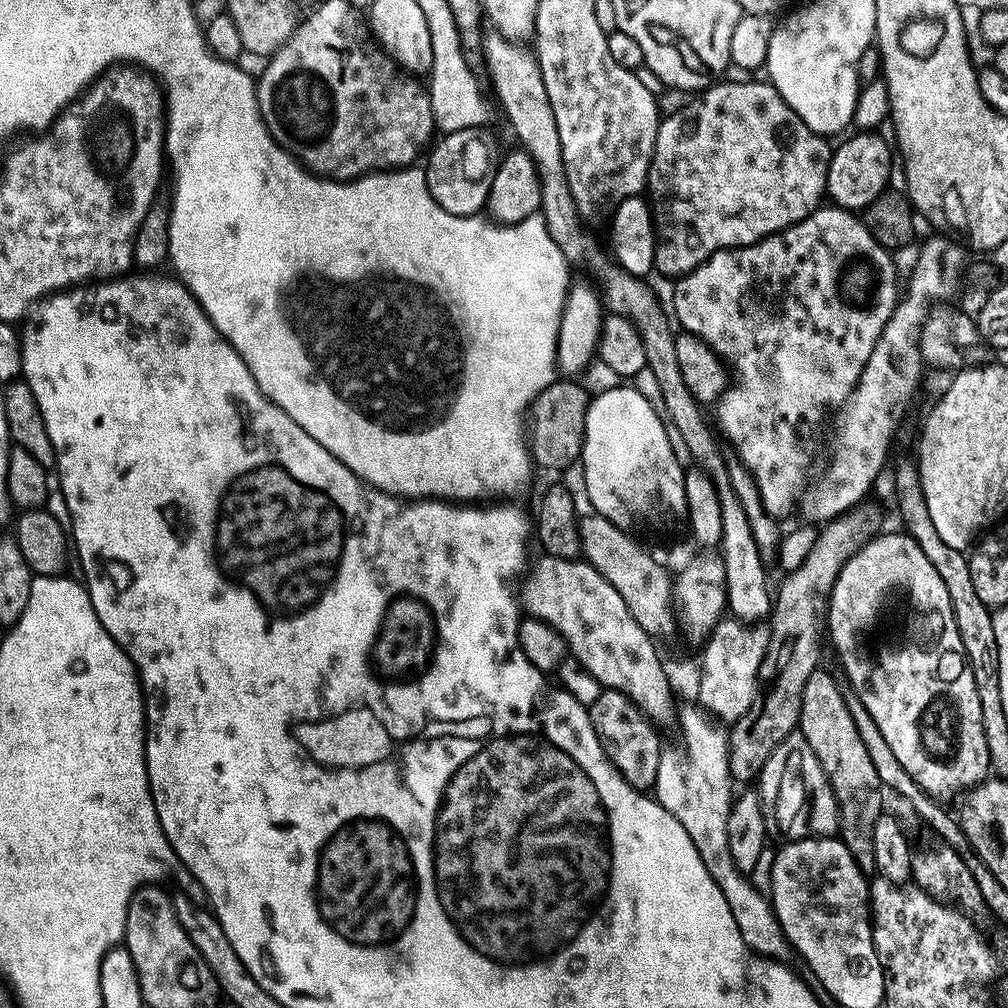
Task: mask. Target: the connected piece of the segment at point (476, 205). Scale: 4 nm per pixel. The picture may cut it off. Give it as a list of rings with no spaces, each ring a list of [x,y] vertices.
[[[483,127],[449,132],[431,145],[424,173],[430,194],[434,194],[434,202],[438,202],[442,210],[455,216],[474,216],[485,211],[490,182],[502,155],[502,147],[496,141],[495,134],[488,131],[487,127]]]

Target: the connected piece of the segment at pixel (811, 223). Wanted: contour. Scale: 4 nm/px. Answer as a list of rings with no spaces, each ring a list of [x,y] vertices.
[[[821,206],[802,222],[781,232],[775,232],[774,235],[767,236],[756,244],[716,252],[709,260],[697,266],[693,272],[687,272],[675,281],[676,289],[672,292],[672,308],[670,304],[670,312],[675,323],[683,331],[702,338],[702,342],[710,345],[732,371],[731,383],[714,405],[717,424],[715,427],[718,432],[720,427],[719,435],[721,437],[724,435],[732,443],[732,448],[736,451],[733,452],[735,459],[744,464],[748,472],[751,472],[758,486],[758,494],[762,498],[762,506],[771,516],[783,518],[790,515],[792,511],[793,513],[797,511],[798,501],[810,480],[808,467],[815,462],[816,451],[820,448],[820,439],[824,436],[824,423],[839,411],[850,396],[852,389],[859,381],[863,367],[866,366],[870,354],[874,351],[874,344],[878,342],[883,327],[890,321],[902,297],[902,280],[896,277],[896,264],[892,261],[892,256],[893,253],[889,249],[882,247],[872,237],[863,219],[855,211],[835,206]]]

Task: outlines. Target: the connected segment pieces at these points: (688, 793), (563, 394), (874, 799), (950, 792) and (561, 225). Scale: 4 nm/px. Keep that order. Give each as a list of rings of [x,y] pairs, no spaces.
[[[699,703],[679,705],[680,744],[661,751],[654,799],[670,810],[670,814],[682,822],[686,834],[690,834],[690,842],[694,842],[702,866],[710,870],[710,878],[718,882],[718,890],[726,894],[726,903],[734,914],[734,922],[738,922],[738,930],[742,930],[746,946],[760,958],[784,958],[790,952],[790,945],[772,909],[771,899],[752,885],[751,879],[734,864],[734,857],[730,854],[726,822],[734,803],[734,781],[728,753],[730,736],[719,727],[723,728]]]
[[[557,378],[542,394],[532,401],[526,413],[526,439],[537,465],[560,472],[581,459],[584,450],[586,414],[590,403],[590,392],[572,378]]]
[[[823,667],[816,668],[814,674],[810,674],[809,680],[806,681],[798,732],[799,735],[806,738],[806,742],[810,742],[810,750],[814,750],[814,754],[818,758],[822,770],[828,775],[828,781],[832,784],[836,801],[840,807],[840,827],[838,832],[843,839],[844,845],[850,850],[854,862],[858,862],[861,870],[865,874],[872,874],[876,872],[874,828],[878,822],[878,818],[882,815],[882,808],[880,808],[882,785],[874,764],[870,760],[869,751],[866,750],[865,743],[862,742],[861,735],[858,734],[858,729],[850,716],[850,710],[847,709],[845,689],[840,689],[839,682],[830,673],[824,671]]]
[[[897,530],[897,532],[885,531],[879,536],[875,536],[872,540],[868,540],[860,547],[848,559],[846,566],[842,566],[840,571],[840,577],[834,582],[832,587],[832,595],[828,598],[828,610],[826,613],[826,632],[836,646],[836,652],[840,655],[840,662],[844,666],[844,672],[848,675],[848,680],[852,683],[850,686],[851,691],[859,697],[862,705],[869,711],[870,718],[877,723],[878,729],[882,732],[884,738],[886,738],[887,745],[890,746],[890,750],[894,750],[894,755],[900,762],[902,762],[903,769],[908,771],[908,774],[912,775],[914,782],[921,787],[922,791],[926,791],[932,797],[940,802],[947,802],[946,800],[959,797],[961,794],[968,791],[969,788],[975,788],[977,784],[983,784],[985,780],[989,779],[990,769],[988,767],[988,751],[986,750],[986,730],[982,730],[982,702],[978,702],[978,690],[974,686],[974,674],[970,670],[968,665],[968,659],[964,656],[964,647],[962,646],[962,638],[958,638],[958,622],[954,622],[954,610],[950,606],[950,594],[946,594],[946,586],[942,582],[942,578],[938,578],[938,570],[934,570],[934,566],[930,566],[930,558],[926,558],[926,554],[922,554],[922,546],[918,546],[918,542],[914,542],[914,538],[910,538],[903,531]]]
[[[488,30],[482,36],[483,56],[484,64],[488,67],[488,78],[492,82],[493,90],[496,91],[500,108],[504,111],[504,116],[508,119],[513,134],[520,139],[519,147],[530,154],[530,158],[538,170],[538,178],[542,186],[542,202],[540,203],[539,215],[543,216],[546,228],[550,230],[550,236],[554,238],[558,250],[562,250],[562,254],[568,260],[569,265],[585,264],[596,275],[597,281],[595,280],[595,283],[598,285],[600,298],[605,309],[611,315],[628,317],[632,321],[632,325],[638,330],[638,334],[642,338],[642,344],[646,346],[648,368],[654,370],[654,375],[658,378],[659,389],[662,390],[667,419],[678,426],[679,432],[682,433],[683,441],[690,448],[693,465],[703,469],[718,490],[718,502],[722,502],[722,538],[718,545],[718,555],[721,562],[724,563],[724,573],[726,574],[727,611],[737,620],[745,622],[767,621],[774,607],[774,592],[771,587],[768,589],[768,572],[764,569],[767,568],[766,562],[758,550],[758,542],[754,542],[754,530],[750,530],[750,518],[746,518],[746,510],[742,508],[742,502],[738,498],[738,494],[734,494],[734,486],[730,482],[730,474],[728,473],[728,460],[726,456],[720,453],[720,448],[716,442],[717,437],[714,435],[710,424],[710,429],[708,429],[708,424],[704,421],[705,409],[700,401],[694,398],[694,394],[690,394],[686,382],[682,382],[682,370],[678,370],[678,353],[674,351],[677,333],[672,332],[674,324],[666,311],[665,305],[664,308],[660,305],[660,300],[656,297],[655,290],[647,284],[649,282],[647,279],[630,274],[627,270],[621,268],[619,263],[605,249],[605,253],[600,249],[599,242],[588,233],[591,231],[580,219],[578,210],[574,206],[574,198],[570,194],[570,186],[566,182],[566,166],[562,162],[562,141],[558,138],[558,126],[554,123],[554,110],[550,107],[550,98],[546,94],[546,82],[542,82],[542,70],[540,69],[540,63],[536,60],[535,51],[527,43],[507,40],[495,30]]]

